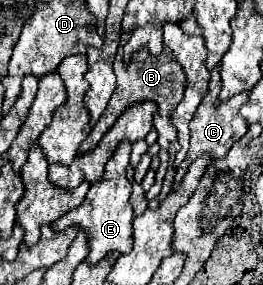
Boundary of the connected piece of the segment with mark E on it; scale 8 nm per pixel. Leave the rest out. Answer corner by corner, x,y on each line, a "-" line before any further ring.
121,141
119,149
115,149
113,157
105,165
103,177
95,185
91,185
91,189
87,191
83,205
71,209
71,213
65,213
63,217
59,217
53,223
55,231
63,231
75,223
83,231
87,231
87,235
89,235
89,257
87,257
87,261
91,265
99,263
111,251
119,251
119,253
131,251
131,245
133,245
133,237
131,237
131,233
133,233
133,227
131,227
133,209
129,203
131,183
125,177
125,167
129,165
129,155
131,155
131,141

